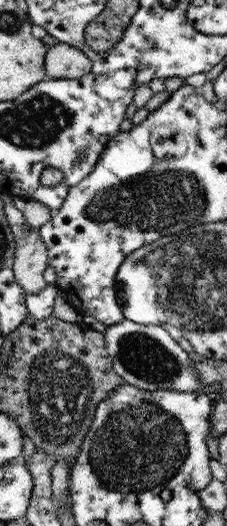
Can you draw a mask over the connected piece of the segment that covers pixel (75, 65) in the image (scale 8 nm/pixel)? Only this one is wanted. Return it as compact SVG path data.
M66 43L48 46L45 56L46 77L50 79L80 79L93 67L84 52Z

